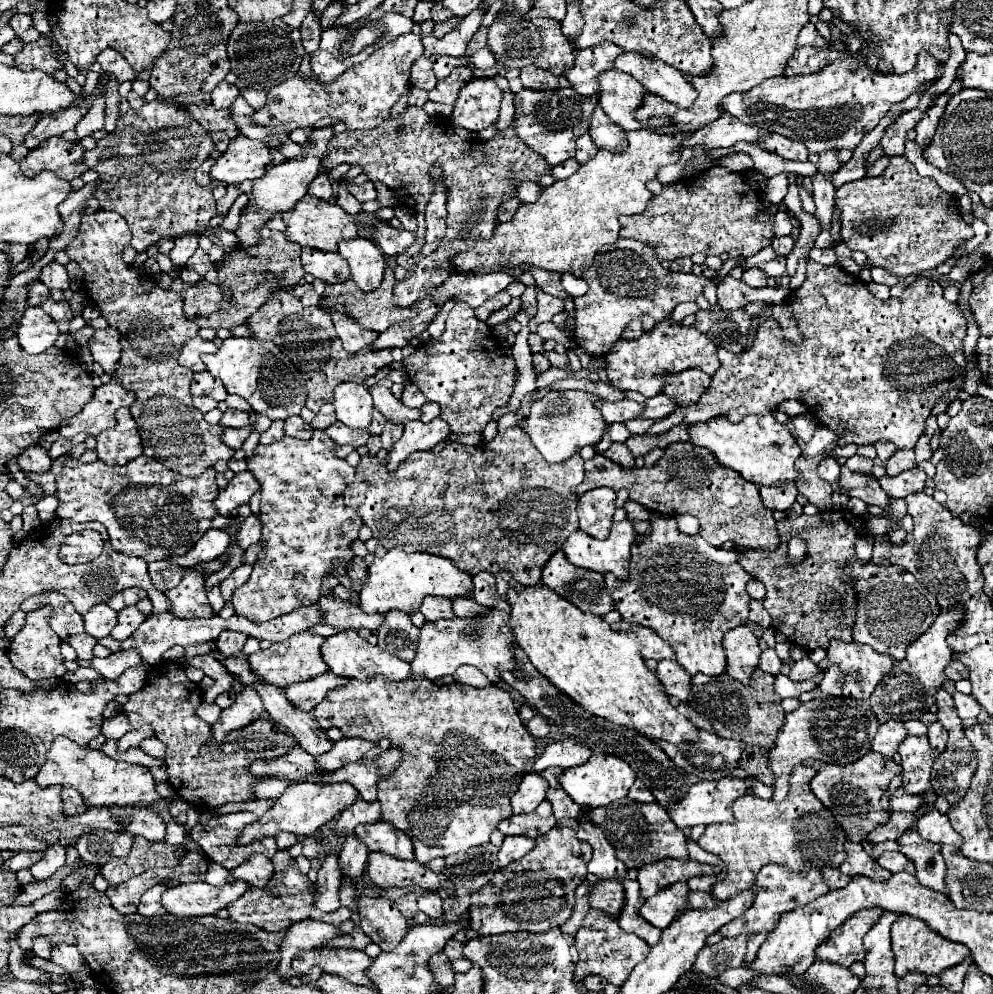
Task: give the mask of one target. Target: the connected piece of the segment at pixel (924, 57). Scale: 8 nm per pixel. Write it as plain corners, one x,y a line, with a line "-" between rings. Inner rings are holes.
919,52
917,64
911,72
879,72
865,64
859,54
849,54
825,66
821,72
807,76
777,76
761,82
745,94
729,94
723,100
723,110
737,116
745,124
757,124
769,132
799,140
811,154
825,150
855,150
865,134
869,134
891,106
905,100
909,94
921,90
937,72
937,60
927,52
-
855,66
855,70
853,70

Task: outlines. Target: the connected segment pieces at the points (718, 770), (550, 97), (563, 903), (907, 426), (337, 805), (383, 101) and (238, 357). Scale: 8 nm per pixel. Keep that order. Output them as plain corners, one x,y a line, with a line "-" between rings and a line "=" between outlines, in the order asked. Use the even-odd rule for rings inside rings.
699,732
697,742
669,744
665,740
655,742
683,772
689,772
697,778
719,780
729,776
737,768
737,762
743,752
743,744
737,740
725,740
711,732
=
523,88
515,94
515,122
513,130
519,140
523,140
533,152
541,154
547,164
557,166
575,152
575,140
589,130
591,112
597,106
599,94
581,96
573,88
555,88
555,90
531,90
=
575,818
557,820
557,824
535,838
535,848
517,864
509,864
493,876
493,882
485,886
485,898
471,894
469,926
481,934
501,932
547,932
563,926
575,906
575,888
585,882
587,862
593,848
577,838
579,822
=
809,260
809,262
807,262
807,278
805,278
803,286
797,288
797,290
791,290
791,294
789,294
787,300
785,300
785,306
789,308
789,312
793,312
793,316
795,316
795,320
797,320
797,328
799,328
801,334
803,334
803,344
799,344
799,346
787,346
787,344
781,340
781,326
779,326
779,322
773,320
773,318
765,318
765,320
759,324
759,332
757,332
753,344
751,344
747,350
743,350
743,352
739,352
739,354
733,354
733,352
727,352
727,350
719,348
719,362
721,362
721,368
715,372
715,376
713,376
713,380
711,380
711,386
707,388
707,392
701,396
701,400
699,400
697,404
691,404
691,406
677,406
677,410
673,410
673,412
671,412
669,416
665,416
665,418
659,418
645,434
651,434
651,436
653,436
653,434
659,434
659,432
663,434
663,432
671,430
673,426
677,426
677,424
681,424
681,422
683,422
683,424
693,424
693,422
697,422
697,420
709,420
709,418
719,416
719,414
727,414
733,422
737,422
737,420
741,420
741,418
747,416
747,414
767,414
767,412
771,412
771,410
773,410
779,402
783,402
783,400
799,400
801,404
805,404
805,408
809,410
809,414
813,414
813,416
817,418
819,424
823,424
825,428
829,426
829,430
833,430
833,432
837,434
837,446
845,446
845,444
849,444
849,442
855,442
857,446
861,446
861,444
875,444
875,442
879,442
879,440
889,440
889,442
897,444
897,448
909,448
909,450
911,450
911,448
917,444
917,440
919,440
919,436
923,434
923,430
925,430
925,420
927,420
931,408
943,398
943,394
945,394
947,390
953,390
953,388
963,390
965,370
967,370
967,360
965,360
965,354
963,354
963,338
965,338
965,334
967,334
967,320
965,320
963,312
959,310
959,306
957,306
955,302
947,302
947,300
943,298
943,288
941,288
939,282
935,282
935,280
929,280
929,278
925,278
925,276
919,276
911,286
905,288
905,292
903,292
901,298
879,300
879,298
875,298
875,296
867,290
865,282
863,282
859,276
845,272
845,270
843,270
841,266
837,266
837,264
835,264
835,266
821,266
821,264
813,262
813,260
=
299,782
293,784
293,788
289,788
289,792
283,792
281,798
275,800
275,804
253,824
247,824
241,832
241,836
237,838
237,844
251,844
257,838
263,836
275,836
279,830
287,830
293,832
295,836
303,838
303,836
313,836
325,822
329,822
331,818
335,818
343,808
347,808
349,804
353,804
357,800
359,792
347,784
313,784
313,782
=
401,34
393,42
387,42
385,46
377,48
361,64
353,64
351,68
347,68
335,82
325,84
319,82
315,74
295,74
267,92
265,104
253,112
251,120
257,126
281,130
285,134
301,126
313,126
313,122
319,122
323,118
339,118
341,122
345,122
347,130
377,128
377,124
389,118
391,106
409,88
409,68
421,54
421,36
=
229,336
215,354
205,354
203,362
207,364
211,376
223,382
229,394
245,398
259,416
285,420
299,414
305,406
305,382
293,362
273,342
261,342
253,336

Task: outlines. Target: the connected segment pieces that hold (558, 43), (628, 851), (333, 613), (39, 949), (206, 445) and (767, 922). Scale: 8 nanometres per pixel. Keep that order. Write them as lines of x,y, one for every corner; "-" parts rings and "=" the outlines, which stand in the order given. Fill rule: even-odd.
535,18
533,22
543,24
543,48
535,60
535,66
541,70
549,70
555,76
561,76
565,68
571,68
573,64
573,46
567,40
567,36
561,32
561,24
557,20
543,20
=
621,798
609,806
585,808
583,816
587,816
587,820
593,826
605,832
609,844
613,844
613,848
617,850
617,858
621,858
621,862
627,864
627,868
641,868
641,866
647,866
667,856
671,858
689,856
687,846
685,846
685,840
687,840
685,834
669,820
665,808
659,806
657,802
641,804
629,798
=
321,594
313,606
317,606
319,616
321,616
321,624
329,624
333,626
337,632
345,630
345,628
369,628
369,630
377,630
381,626
383,614
365,614
359,606
353,606
351,602
343,602
339,598
335,598
333,594
=
36,937
33,939
33,950
42,958
50,959
50,945
44,937
=
99,210
93,214
85,214
81,218
81,228
77,236
67,244
65,252
85,272
81,280
85,296
91,302
95,302
95,306
99,308
101,316
109,322
109,326
121,332
121,358
117,362
115,378
121,382
125,390
135,394
135,404
131,406
131,414
143,438
143,454
161,460
161,464
165,464
169,470
175,470
183,476
199,476
201,472
205,472
205,468
213,466
217,460
231,460
233,450
221,442
223,426
207,424
203,420
203,414
191,404
189,386
193,372
179,366
177,362
185,340
197,336
197,326
191,320
187,320
183,312
183,300
179,294
161,288
153,278
141,274
135,266
123,262
121,252
129,242
131,242
131,232
127,222
117,212
=
777,864
763,866
761,872
757,874
753,888
757,892
755,902
741,918
735,918
729,924
725,924
723,928
719,928
719,934
723,938
737,938
741,934
753,934
753,932
769,932
769,928
773,928
773,924
777,924
777,916
781,916
783,912
791,912
797,906
809,904
809,902
817,900
821,894
829,892
829,888
825,888
825,884
823,884
819,870
809,870
805,874
797,874
797,872
791,872

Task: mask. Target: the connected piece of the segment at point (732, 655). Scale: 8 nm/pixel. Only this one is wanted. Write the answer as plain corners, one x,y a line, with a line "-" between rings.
737,626
725,632
723,648
727,656
727,670
725,676
735,678
741,684
749,684
753,670
757,668
761,648
757,638
747,626

